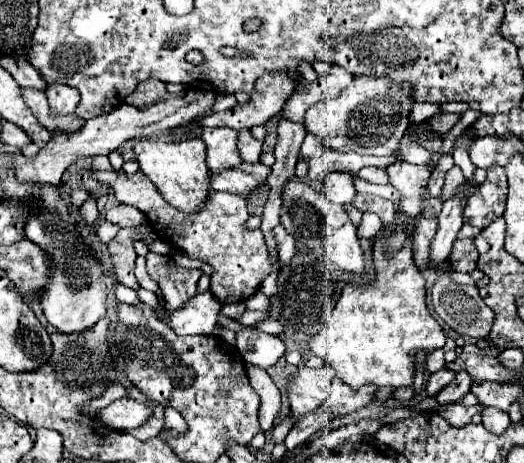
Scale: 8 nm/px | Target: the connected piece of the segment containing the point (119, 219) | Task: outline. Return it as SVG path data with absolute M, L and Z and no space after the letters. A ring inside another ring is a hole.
M114 205L112 209L108 209L106 219L118 227L138 227L146 223L144 213L132 205Z

